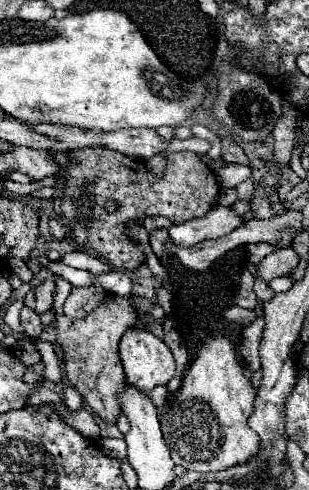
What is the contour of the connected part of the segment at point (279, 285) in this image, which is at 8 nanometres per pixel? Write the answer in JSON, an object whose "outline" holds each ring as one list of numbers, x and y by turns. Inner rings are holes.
{"outline":[[285,275,285,277,271,279,267,285,269,285,269,289,273,289,275,293,281,293,281,291,289,291,289,289,291,289,291,285,293,285,293,281,291,281,291,277,289,277,289,275]]}

